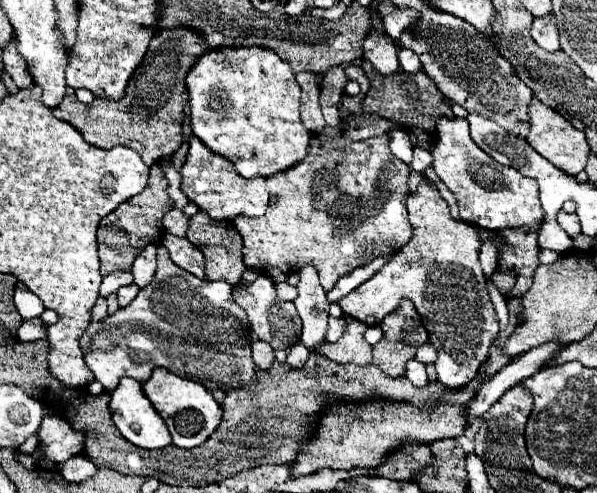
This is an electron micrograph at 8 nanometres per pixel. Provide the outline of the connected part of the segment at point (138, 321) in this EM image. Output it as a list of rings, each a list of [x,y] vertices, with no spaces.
[[[157,246],[157,272],[153,276],[153,282],[145,286],[129,306],[119,308],[105,320],[91,322],[87,326],[85,334],[81,336],[83,360],[93,372],[95,380],[101,382],[103,388],[109,392],[115,390],[117,382],[123,376],[135,378],[139,382],[149,380],[153,368],[157,366],[167,368],[177,376],[199,380],[207,390],[227,392],[229,388],[249,384],[255,378],[255,364],[251,358],[251,336],[249,336],[251,328],[247,312],[233,300],[233,290],[237,286],[251,284],[251,280],[257,280],[257,276],[261,276],[261,272],[257,272],[255,268],[247,268],[239,284],[229,284],[225,280],[217,282],[201,280],[175,266],[165,246]]]

